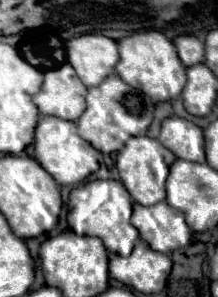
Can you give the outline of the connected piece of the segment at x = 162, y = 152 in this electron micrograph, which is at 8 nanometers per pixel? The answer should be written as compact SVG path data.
M140 135L140 137L130 139L124 145L124 149L118 153L116 167L118 167L124 187L132 195L132 199L140 205L154 205L154 203L160 203L166 199L164 183L166 183L168 169L174 159L176 159L174 153L168 151L166 147L162 147L162 143L158 143L158 139L150 139L146 135Z

